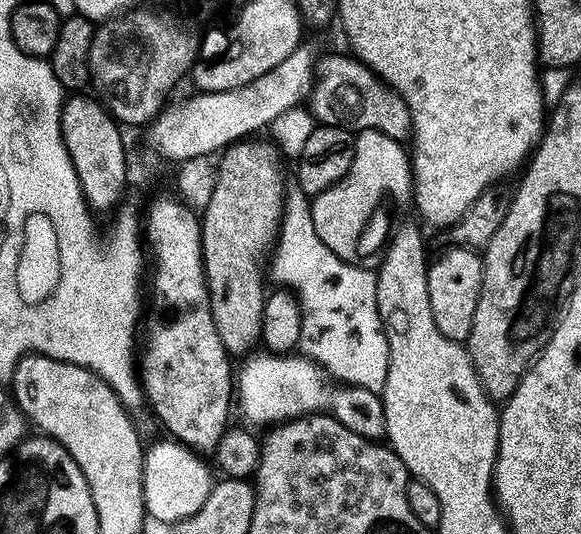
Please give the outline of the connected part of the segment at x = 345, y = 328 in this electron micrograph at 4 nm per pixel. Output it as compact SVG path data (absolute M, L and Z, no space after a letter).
M301 190L287 191L282 225L268 260L268 276L298 297L302 307L301 355L313 360L339 385L381 393L388 378L388 342L376 306L378 277L369 268L344 262L320 242L320 234L312 226L310 200Z

